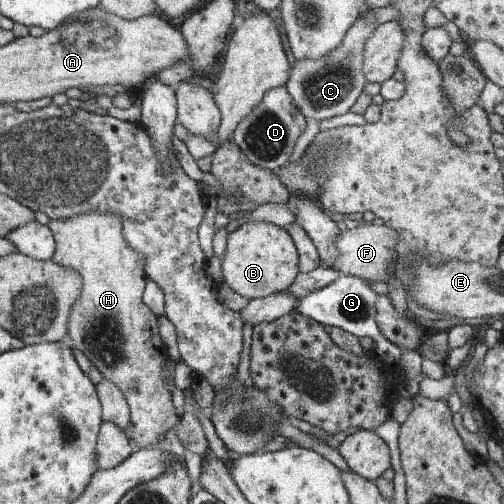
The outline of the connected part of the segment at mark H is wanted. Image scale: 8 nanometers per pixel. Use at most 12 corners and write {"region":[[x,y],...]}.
{"region":[[112,212],[52,218],[86,278],[66,340],[126,397],[134,451],[176,427],[145,257]]}

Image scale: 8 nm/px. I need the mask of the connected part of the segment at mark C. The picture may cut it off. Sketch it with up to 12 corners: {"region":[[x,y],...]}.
{"region":[[375,6],[342,44],[296,60],[285,85],[306,120],[350,112],[367,84],[364,46]]}

